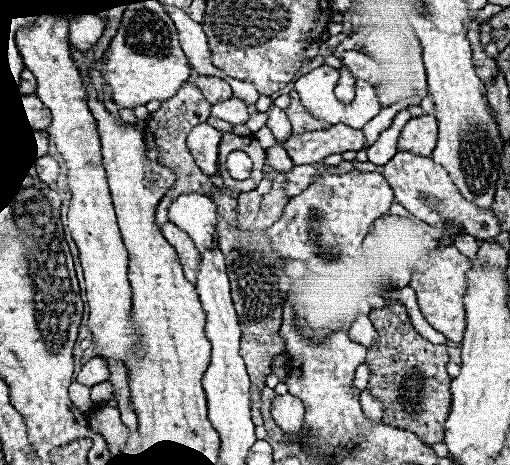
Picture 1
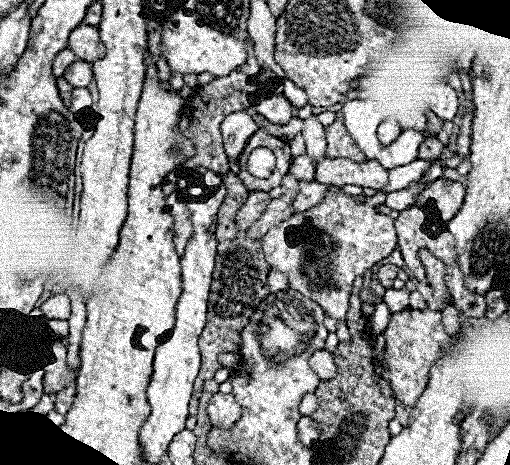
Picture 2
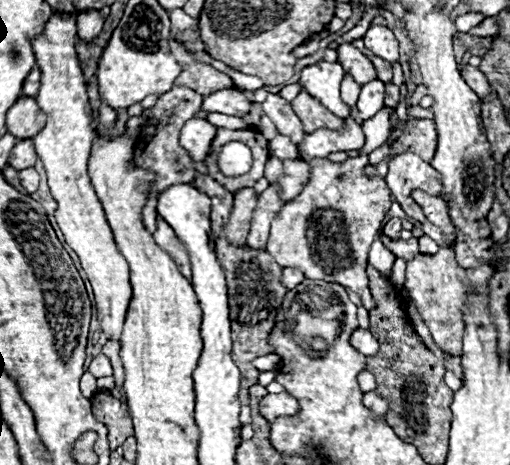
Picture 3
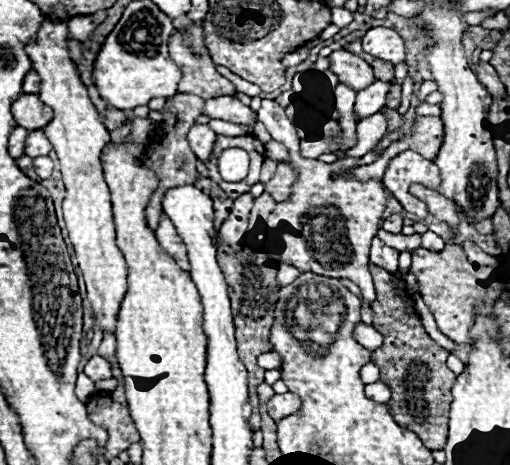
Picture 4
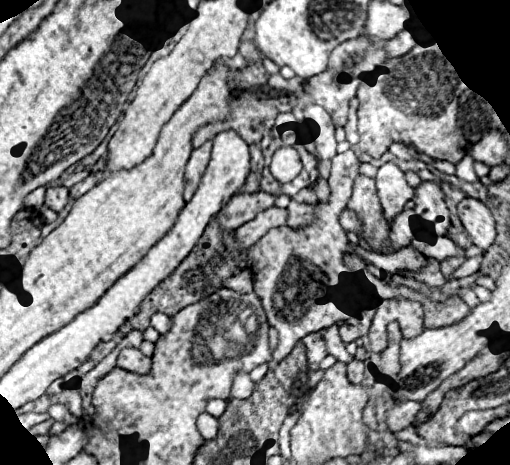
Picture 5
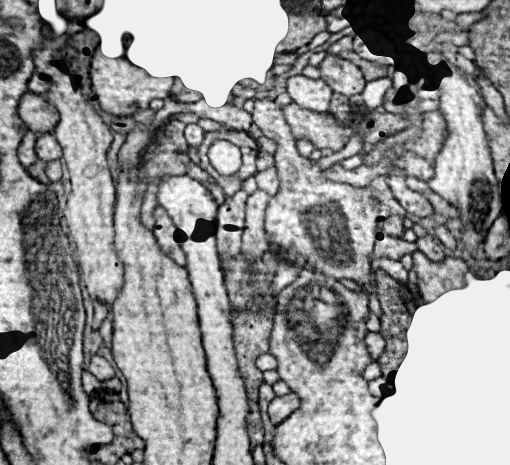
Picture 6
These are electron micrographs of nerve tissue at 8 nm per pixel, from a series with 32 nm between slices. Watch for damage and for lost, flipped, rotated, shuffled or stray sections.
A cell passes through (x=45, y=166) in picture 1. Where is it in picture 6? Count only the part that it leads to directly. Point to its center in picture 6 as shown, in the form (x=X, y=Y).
(x=53, y=169)

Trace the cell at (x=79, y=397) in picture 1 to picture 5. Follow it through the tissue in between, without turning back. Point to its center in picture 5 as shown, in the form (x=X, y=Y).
(x=36, y=199)

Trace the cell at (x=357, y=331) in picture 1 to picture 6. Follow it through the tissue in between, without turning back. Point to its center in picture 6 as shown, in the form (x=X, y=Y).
(x=376, y=343)

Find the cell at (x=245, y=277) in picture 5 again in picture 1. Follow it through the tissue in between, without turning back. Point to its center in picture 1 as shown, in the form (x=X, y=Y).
(x=296, y=270)

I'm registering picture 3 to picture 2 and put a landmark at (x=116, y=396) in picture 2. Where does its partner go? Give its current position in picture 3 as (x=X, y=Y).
(x=169, y=430)

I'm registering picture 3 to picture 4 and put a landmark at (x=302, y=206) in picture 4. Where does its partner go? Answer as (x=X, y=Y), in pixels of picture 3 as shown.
(x=308, y=207)

